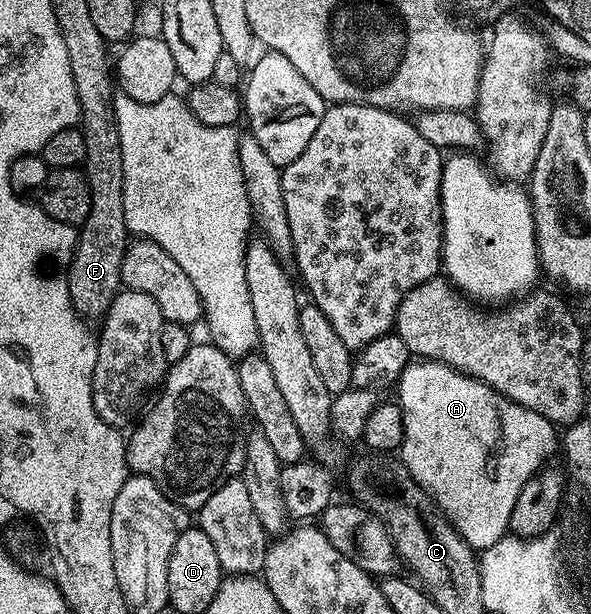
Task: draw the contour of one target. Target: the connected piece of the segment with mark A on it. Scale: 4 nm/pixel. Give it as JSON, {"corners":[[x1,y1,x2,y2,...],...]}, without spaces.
{"corners":[[430,360,412,361,403,367,403,373,399,375,399,381,397,383,398,390,399,395,397,395,397,401,399,411,403,413,401,461,404,468,411,473,416,484,439,505,445,517,453,524,453,528,471,545,472,550,481,552,485,548,497,544,497,540,501,540,508,533,509,516,513,512,513,504,517,504,517,496,521,492,521,488,525,488,527,481,535,473,543,469,545,463,550,459,547,457,554,450,556,453,556,427,549,420,545,420,545,416,537,416,537,412,529,412,529,408,521,408,521,404,509,400,504,394,498,394,492,386,478,382,476,378,469,378,467,375,457,372,451,366,447,366,444,362,433,362]]}

